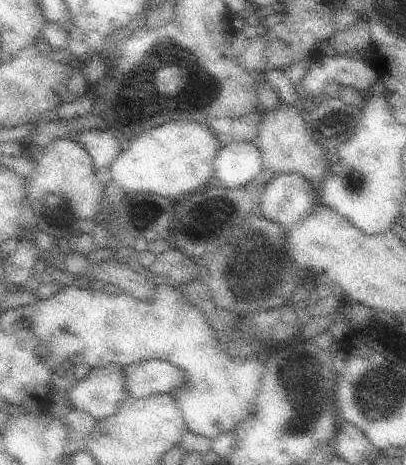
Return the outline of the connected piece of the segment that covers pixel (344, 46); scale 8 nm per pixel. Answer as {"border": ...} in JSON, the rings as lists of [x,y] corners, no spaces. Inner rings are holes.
{"border":[[[360,16],[350,28],[334,32],[334,36],[328,40],[328,44],[334,48],[334,52],[338,56],[344,56],[344,54],[360,56],[372,44],[370,26],[368,26],[366,18]]]}

